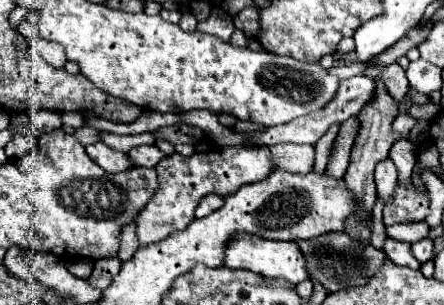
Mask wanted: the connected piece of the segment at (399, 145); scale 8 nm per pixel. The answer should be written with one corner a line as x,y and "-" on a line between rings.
400,139
392,145
389,157
397,167
398,181
404,187
408,187
411,183
412,171
417,162
415,146
409,140

